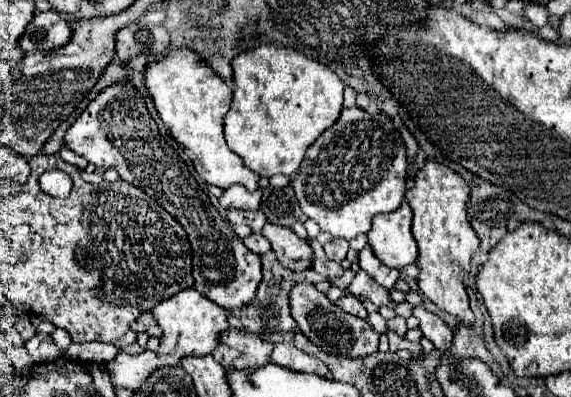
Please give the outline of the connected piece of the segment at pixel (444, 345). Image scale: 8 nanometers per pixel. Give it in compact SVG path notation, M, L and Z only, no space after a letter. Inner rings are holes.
M422 305L414 307L412 309L412 315L420 321L418 327L424 333L424 337L430 339L440 353L448 353L448 349L452 345L452 335L454 335L452 329L438 315L426 311Z

